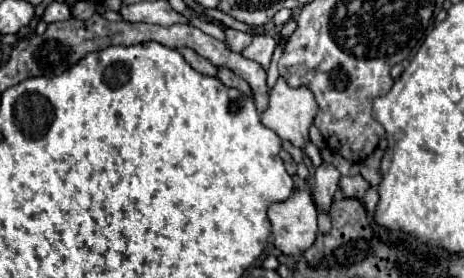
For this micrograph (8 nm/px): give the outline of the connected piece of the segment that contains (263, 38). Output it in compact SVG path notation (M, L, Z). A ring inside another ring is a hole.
M257 34L257 36L253 36L251 44L241 54L243 54L243 58L249 58L249 60L261 64L263 70L267 70L271 58L273 58L275 46L277 46L275 38L267 36L267 34Z

